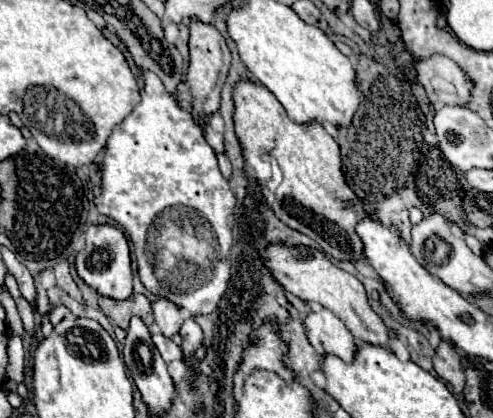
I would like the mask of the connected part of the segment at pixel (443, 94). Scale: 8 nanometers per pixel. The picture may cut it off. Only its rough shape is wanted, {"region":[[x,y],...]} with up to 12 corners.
{"region":[[445,56],[415,60],[439,106],[467,106],[473,82]]}

